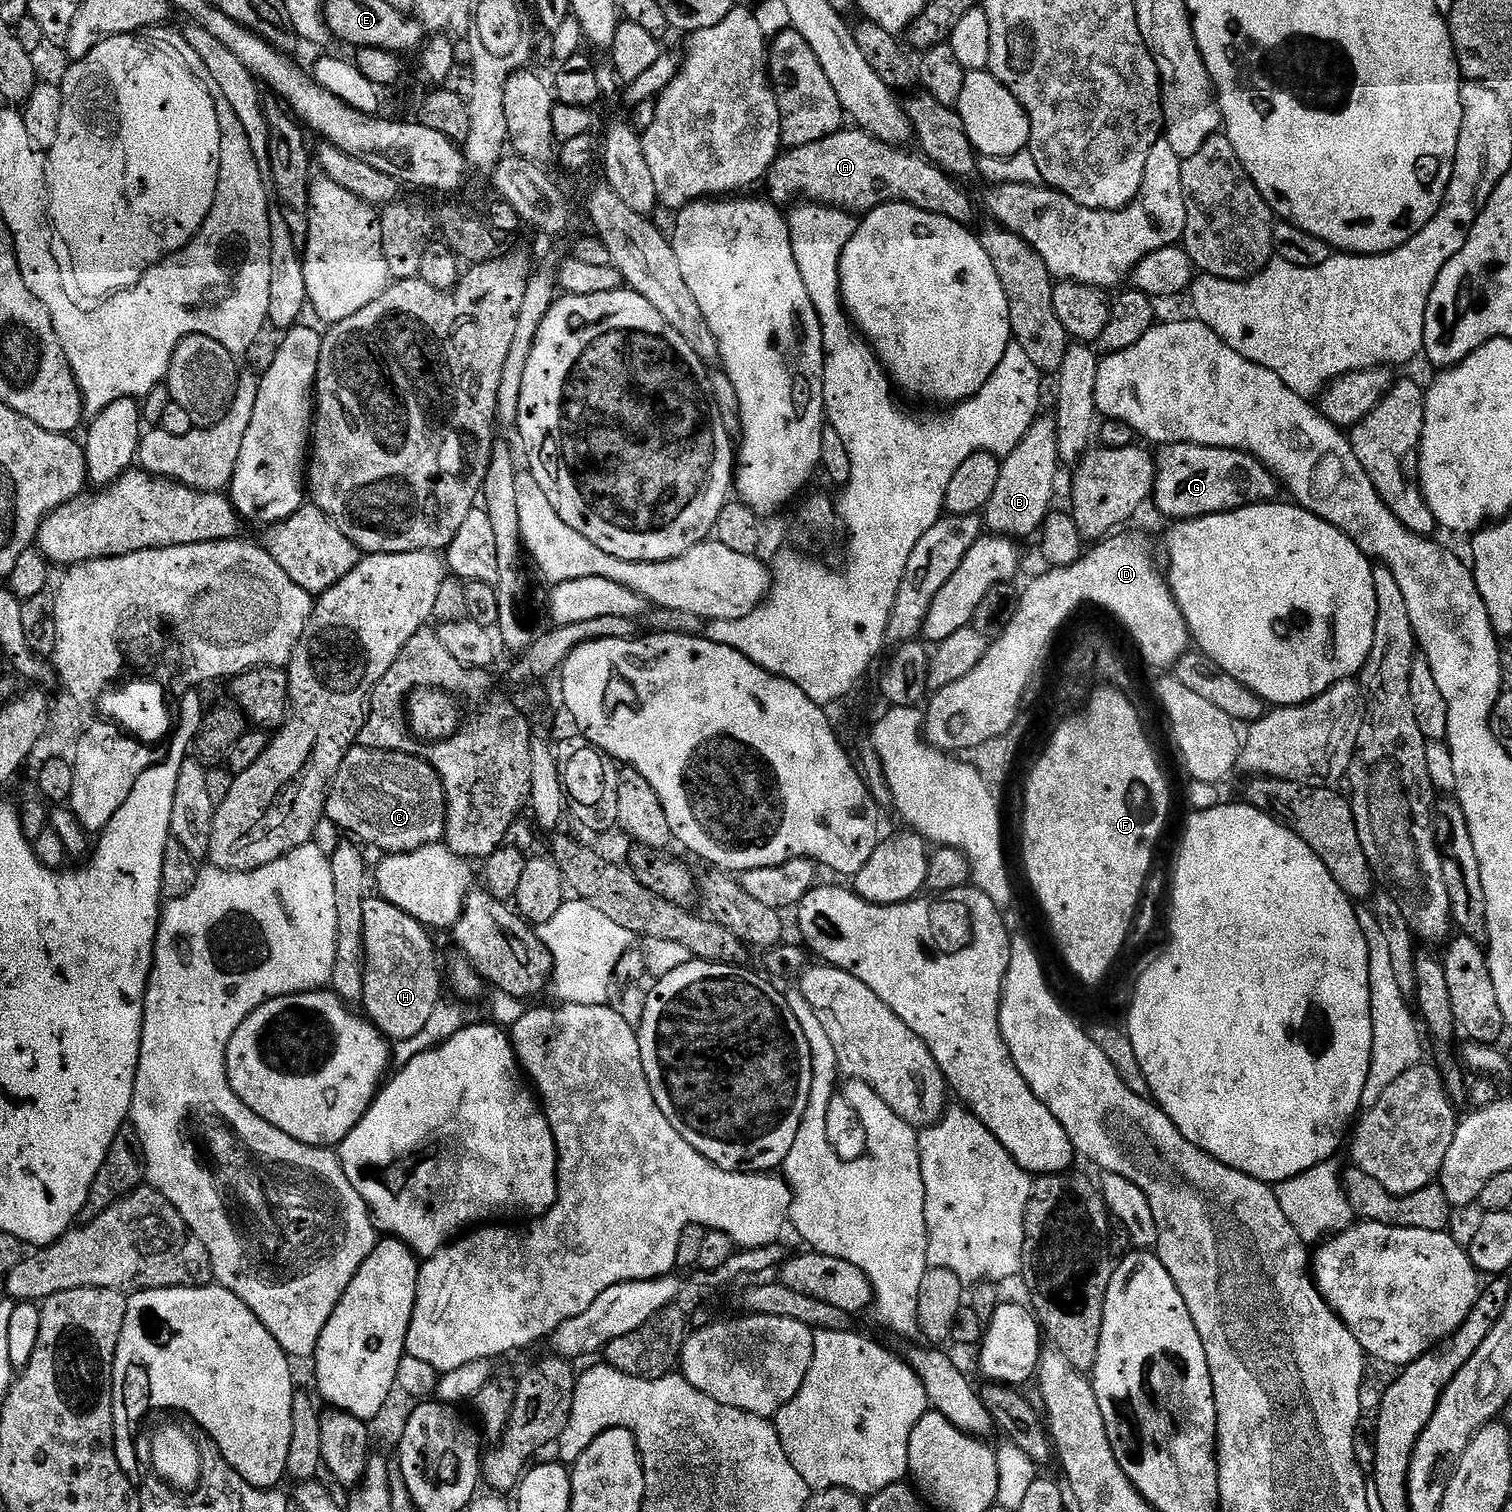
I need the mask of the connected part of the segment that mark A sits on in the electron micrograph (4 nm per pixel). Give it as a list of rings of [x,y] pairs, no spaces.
[[[848,126],[818,142],[781,151],[768,169],[767,195],[780,206],[803,198],[808,202],[831,204],[853,214],[867,214],[883,204],[899,202],[951,220],[968,222],[972,216],[972,200],[960,185],[963,183],[937,168],[919,151],[908,150]]]

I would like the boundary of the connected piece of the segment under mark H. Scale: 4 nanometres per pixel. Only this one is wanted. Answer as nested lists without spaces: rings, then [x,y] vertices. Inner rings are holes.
[[[379,894],[367,897],[362,906],[364,935],[364,1003],[367,1019],[389,1041],[409,1040],[426,1026],[434,1006],[442,1003],[440,968],[432,949],[429,929],[410,914],[398,910]]]

